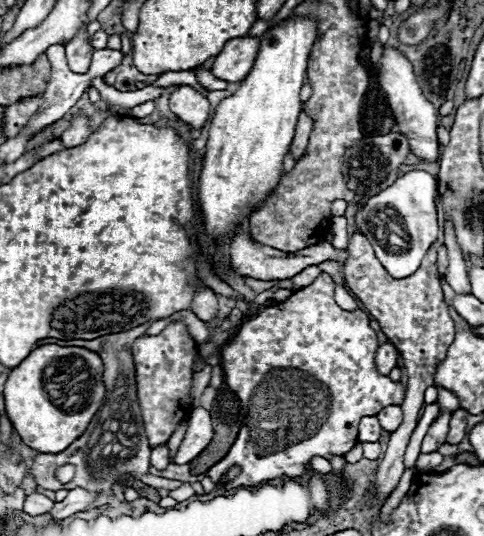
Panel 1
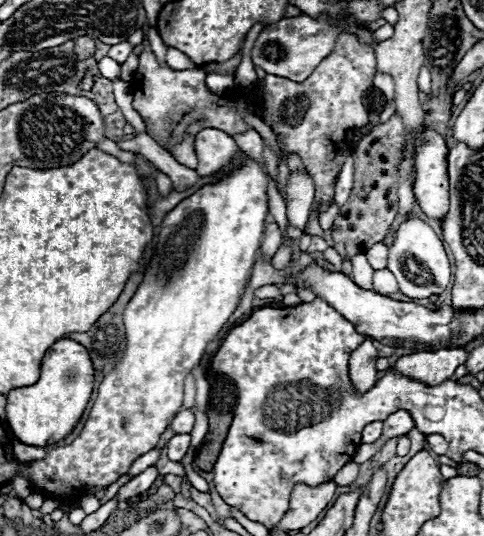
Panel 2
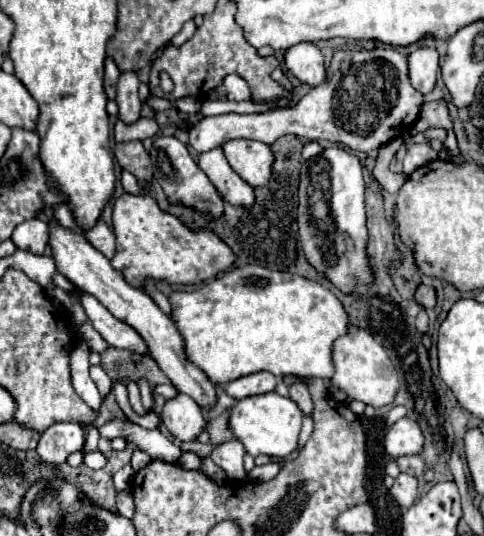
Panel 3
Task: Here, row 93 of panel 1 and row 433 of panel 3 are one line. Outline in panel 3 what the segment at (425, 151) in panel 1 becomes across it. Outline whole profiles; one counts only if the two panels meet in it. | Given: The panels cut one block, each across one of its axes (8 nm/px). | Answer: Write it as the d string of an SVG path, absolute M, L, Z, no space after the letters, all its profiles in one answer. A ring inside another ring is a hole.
M400 418L386 430L384 450L386 456L392 460L408 454L420 454L422 446L424 446L422 430L410 418Z

